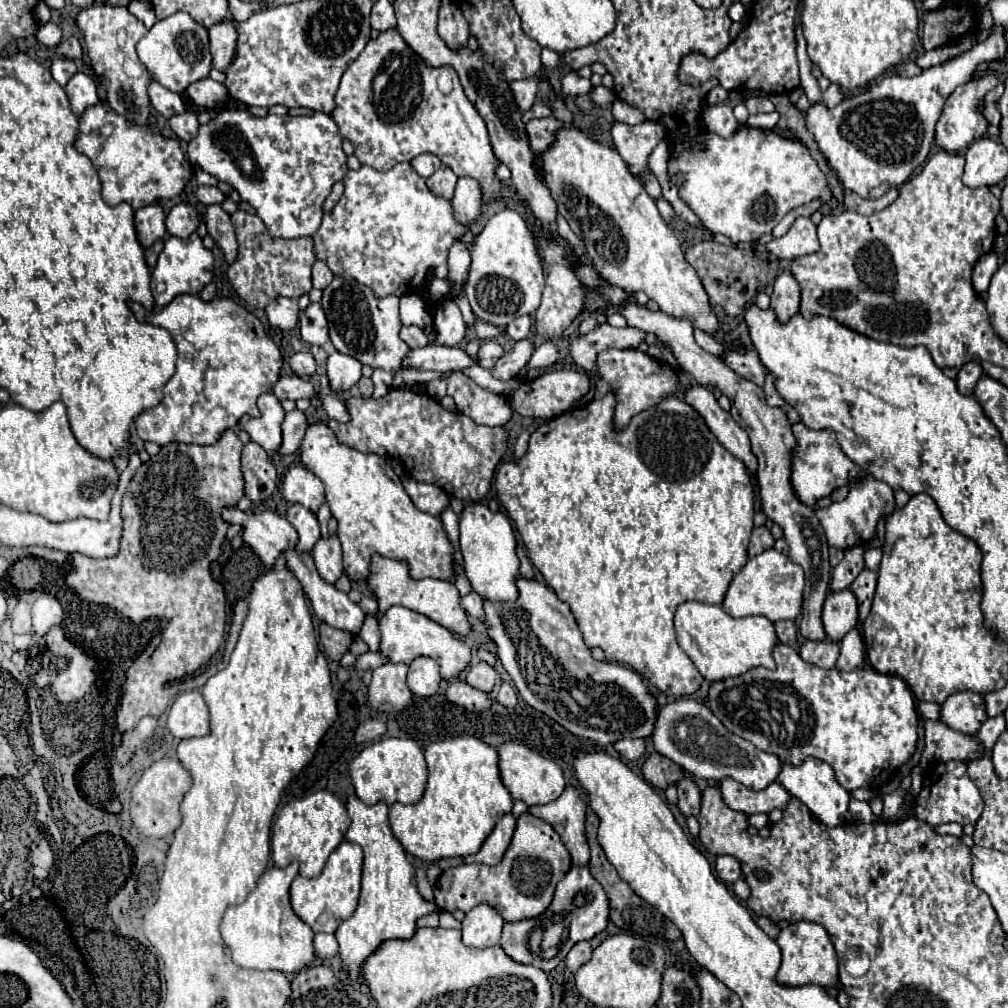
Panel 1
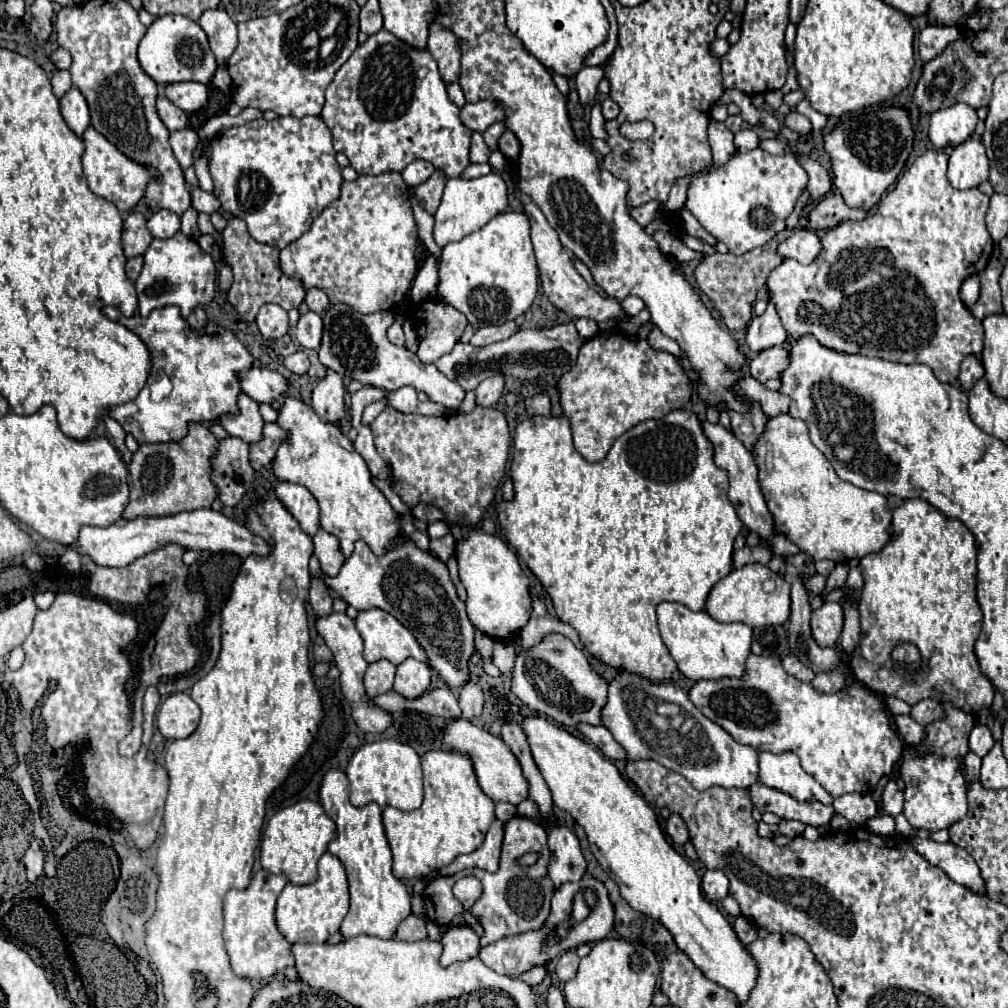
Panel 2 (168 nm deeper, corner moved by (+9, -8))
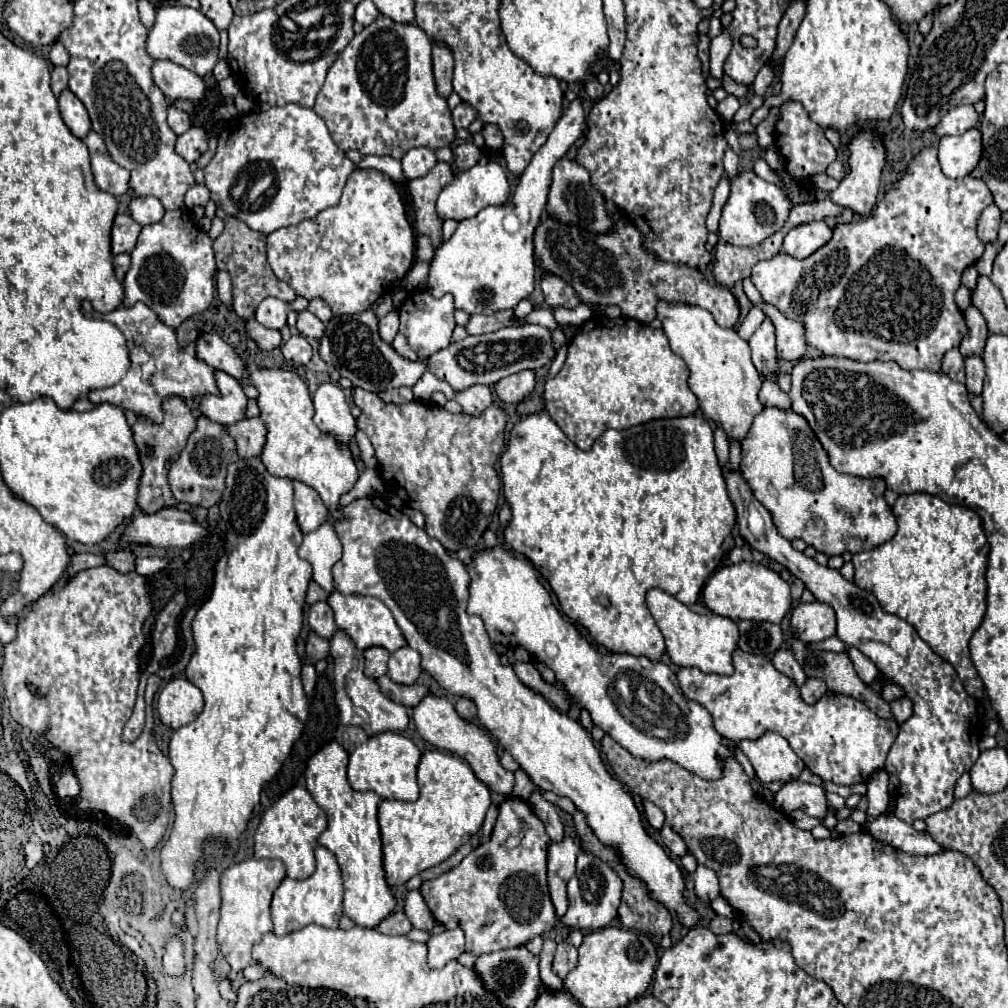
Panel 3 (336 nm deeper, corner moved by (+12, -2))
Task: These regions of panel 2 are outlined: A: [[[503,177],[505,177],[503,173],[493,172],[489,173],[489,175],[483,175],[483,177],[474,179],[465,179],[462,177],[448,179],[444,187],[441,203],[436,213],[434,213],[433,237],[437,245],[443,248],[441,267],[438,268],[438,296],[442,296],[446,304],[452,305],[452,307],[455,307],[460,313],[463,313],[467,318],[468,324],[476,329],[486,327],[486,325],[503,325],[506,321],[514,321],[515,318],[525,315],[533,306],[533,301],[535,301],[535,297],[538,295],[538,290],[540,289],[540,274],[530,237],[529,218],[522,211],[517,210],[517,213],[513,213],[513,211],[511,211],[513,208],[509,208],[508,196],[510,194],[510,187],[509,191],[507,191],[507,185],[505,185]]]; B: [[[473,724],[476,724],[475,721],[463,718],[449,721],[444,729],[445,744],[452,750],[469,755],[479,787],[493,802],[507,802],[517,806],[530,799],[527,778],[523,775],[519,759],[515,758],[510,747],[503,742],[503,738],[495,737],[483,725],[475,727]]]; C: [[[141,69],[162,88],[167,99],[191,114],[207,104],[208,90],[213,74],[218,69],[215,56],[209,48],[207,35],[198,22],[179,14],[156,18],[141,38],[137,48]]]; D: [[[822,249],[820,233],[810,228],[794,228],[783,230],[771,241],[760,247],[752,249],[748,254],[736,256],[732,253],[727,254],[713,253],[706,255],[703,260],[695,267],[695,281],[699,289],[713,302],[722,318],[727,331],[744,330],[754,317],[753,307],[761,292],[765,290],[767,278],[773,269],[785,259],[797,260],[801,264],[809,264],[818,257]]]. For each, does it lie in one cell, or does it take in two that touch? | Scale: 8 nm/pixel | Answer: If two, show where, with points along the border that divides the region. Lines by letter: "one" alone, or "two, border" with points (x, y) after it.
A: two, border (509, 208), (495, 214), (478, 229), (441, 247)
B: one
C: two, border (208, 85), (194, 80), (185, 80), (183, 82), (171, 82), (161, 87)
D: two, border (796, 229), (776, 246), (776, 251), (784, 259)

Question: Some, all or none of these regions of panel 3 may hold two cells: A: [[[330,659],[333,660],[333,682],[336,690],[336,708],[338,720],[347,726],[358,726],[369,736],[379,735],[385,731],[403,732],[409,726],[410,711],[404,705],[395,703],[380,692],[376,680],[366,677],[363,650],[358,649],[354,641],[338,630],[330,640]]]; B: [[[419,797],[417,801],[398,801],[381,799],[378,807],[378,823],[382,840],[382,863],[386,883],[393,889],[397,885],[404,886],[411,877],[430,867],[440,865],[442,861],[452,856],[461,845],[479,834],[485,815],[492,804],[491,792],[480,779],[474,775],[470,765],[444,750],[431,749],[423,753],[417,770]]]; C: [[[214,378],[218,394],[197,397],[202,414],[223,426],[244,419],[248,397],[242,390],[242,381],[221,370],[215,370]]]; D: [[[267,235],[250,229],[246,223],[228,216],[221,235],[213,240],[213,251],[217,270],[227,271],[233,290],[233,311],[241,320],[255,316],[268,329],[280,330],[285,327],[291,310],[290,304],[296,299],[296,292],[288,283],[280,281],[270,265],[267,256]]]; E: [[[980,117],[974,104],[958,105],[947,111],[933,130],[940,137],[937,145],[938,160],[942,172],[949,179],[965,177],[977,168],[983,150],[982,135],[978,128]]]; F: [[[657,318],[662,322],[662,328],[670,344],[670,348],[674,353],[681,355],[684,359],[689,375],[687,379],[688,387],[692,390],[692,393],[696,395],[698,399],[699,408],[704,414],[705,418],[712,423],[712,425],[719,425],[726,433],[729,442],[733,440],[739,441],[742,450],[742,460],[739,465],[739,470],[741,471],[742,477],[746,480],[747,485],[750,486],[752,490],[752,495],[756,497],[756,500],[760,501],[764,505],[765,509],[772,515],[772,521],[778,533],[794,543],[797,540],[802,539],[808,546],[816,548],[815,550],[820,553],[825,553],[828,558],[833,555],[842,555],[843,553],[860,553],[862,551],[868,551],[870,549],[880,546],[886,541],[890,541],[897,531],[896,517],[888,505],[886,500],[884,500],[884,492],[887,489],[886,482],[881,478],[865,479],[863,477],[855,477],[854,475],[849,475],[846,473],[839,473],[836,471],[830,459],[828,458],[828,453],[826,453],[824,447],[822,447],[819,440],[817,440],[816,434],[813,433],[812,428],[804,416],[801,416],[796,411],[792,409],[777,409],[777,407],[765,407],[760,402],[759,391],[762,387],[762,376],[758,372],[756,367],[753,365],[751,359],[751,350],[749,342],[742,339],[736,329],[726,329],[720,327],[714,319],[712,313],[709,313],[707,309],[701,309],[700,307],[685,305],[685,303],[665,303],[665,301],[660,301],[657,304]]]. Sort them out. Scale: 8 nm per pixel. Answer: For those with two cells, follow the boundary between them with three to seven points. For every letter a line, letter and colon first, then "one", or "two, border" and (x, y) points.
A: one
B: one
C: one
D: two, border (289, 305), (276, 296), (266, 296), (257, 305), (254, 311), (255, 315)
E: two, border (977, 127), (968, 128), (964, 132), (948, 134), (940, 138)
F: two, border (765, 408), (752, 420), (746, 436), (740, 443)

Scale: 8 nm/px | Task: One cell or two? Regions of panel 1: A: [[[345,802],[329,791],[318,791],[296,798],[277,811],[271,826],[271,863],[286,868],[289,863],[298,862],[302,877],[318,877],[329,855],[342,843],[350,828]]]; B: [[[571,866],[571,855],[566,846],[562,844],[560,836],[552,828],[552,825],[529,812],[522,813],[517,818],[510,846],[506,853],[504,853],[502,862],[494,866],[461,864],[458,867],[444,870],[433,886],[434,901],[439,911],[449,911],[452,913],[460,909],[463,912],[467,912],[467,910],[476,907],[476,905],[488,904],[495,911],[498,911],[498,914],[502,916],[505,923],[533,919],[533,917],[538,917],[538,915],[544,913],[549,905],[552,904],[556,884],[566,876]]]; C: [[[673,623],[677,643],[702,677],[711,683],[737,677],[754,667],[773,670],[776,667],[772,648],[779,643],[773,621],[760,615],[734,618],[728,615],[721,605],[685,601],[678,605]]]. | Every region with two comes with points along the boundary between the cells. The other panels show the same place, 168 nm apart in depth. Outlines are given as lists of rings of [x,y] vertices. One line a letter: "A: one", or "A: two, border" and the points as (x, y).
A: one
B: one
C: one

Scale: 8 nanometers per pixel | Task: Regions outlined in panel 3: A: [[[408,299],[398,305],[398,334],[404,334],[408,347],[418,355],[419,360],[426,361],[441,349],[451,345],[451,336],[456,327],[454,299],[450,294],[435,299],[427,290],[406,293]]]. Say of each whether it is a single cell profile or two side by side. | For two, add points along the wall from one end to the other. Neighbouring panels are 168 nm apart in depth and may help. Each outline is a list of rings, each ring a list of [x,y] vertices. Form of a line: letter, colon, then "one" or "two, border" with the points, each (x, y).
A: one

